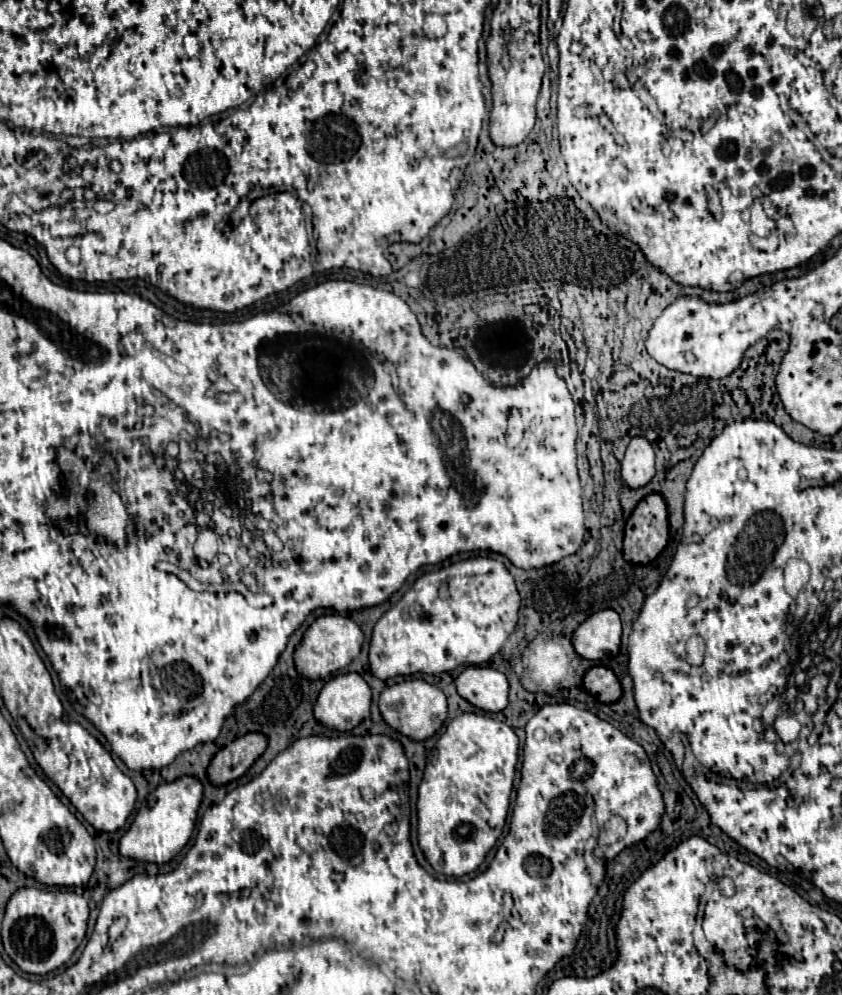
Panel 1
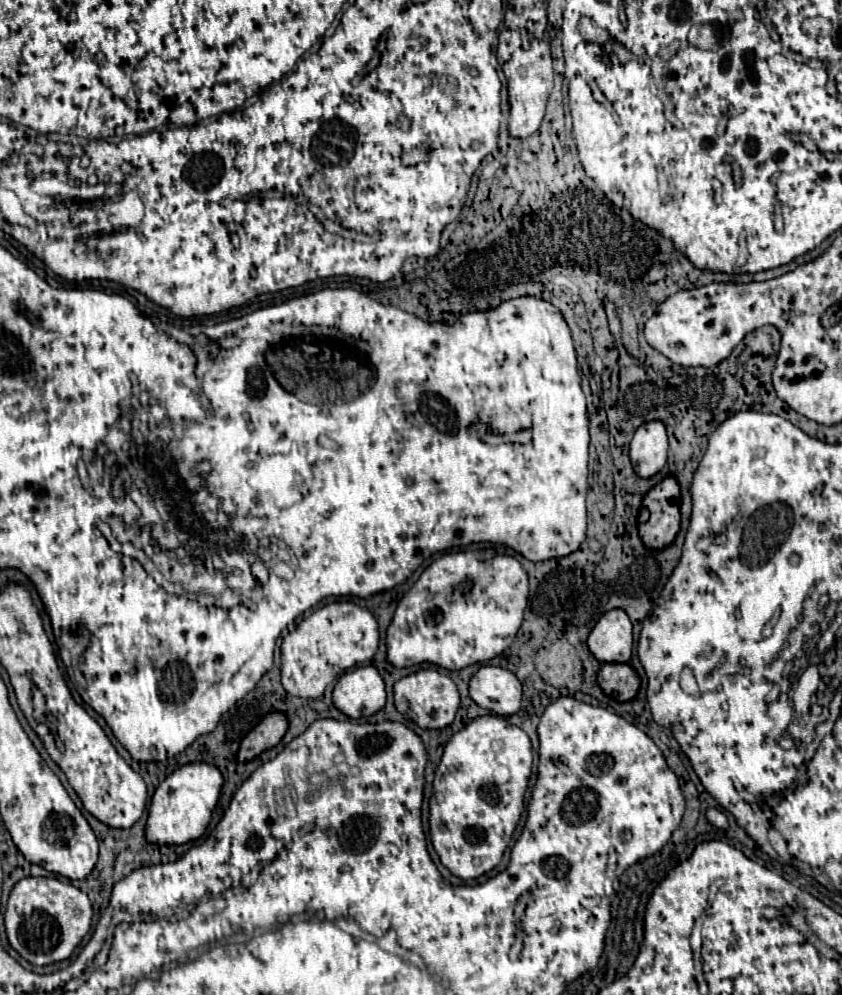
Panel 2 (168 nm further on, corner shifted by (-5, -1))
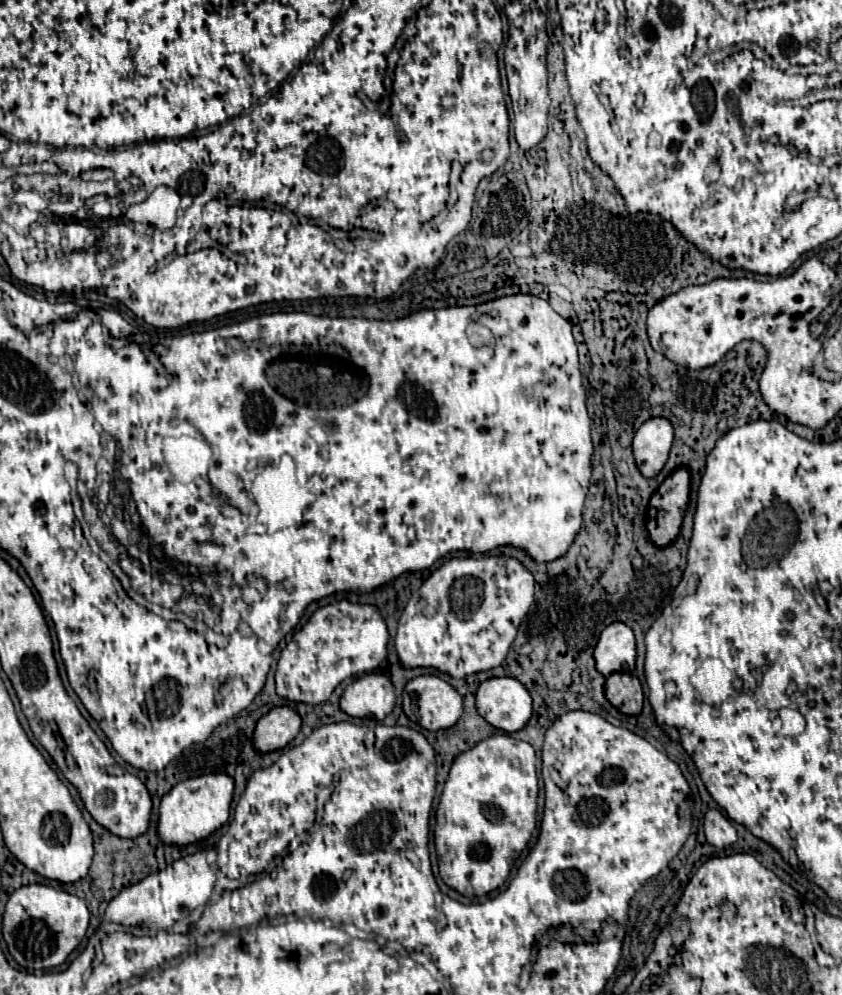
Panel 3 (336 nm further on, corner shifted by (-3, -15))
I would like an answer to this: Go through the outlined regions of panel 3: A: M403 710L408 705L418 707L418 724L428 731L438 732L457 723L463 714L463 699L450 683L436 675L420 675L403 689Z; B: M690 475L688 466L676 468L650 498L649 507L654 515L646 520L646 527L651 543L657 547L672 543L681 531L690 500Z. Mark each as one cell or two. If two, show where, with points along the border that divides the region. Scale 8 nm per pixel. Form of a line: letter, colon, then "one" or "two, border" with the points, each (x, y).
A: one
B: one

